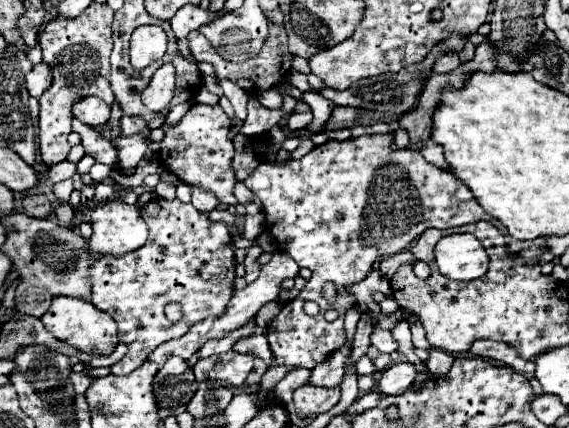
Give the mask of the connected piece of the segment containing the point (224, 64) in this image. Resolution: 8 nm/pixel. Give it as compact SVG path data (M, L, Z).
M269 23L269 35L263 43L261 53L255 55L253 59L243 61L243 63L231 63L231 61L223 59L215 51L215 47L211 47L211 43L205 39L205 35L201 31L193 31L187 39L189 39L189 45L191 45L191 53L195 55L197 61L211 63L215 67L215 74L218 78L231 79L233 83L243 83L243 89L247 89L247 93L251 93L251 95L257 95L261 91L267 91L267 89L275 87L291 71L293 55L287 49L287 33L285 33L285 27L277 25L277 23Z

